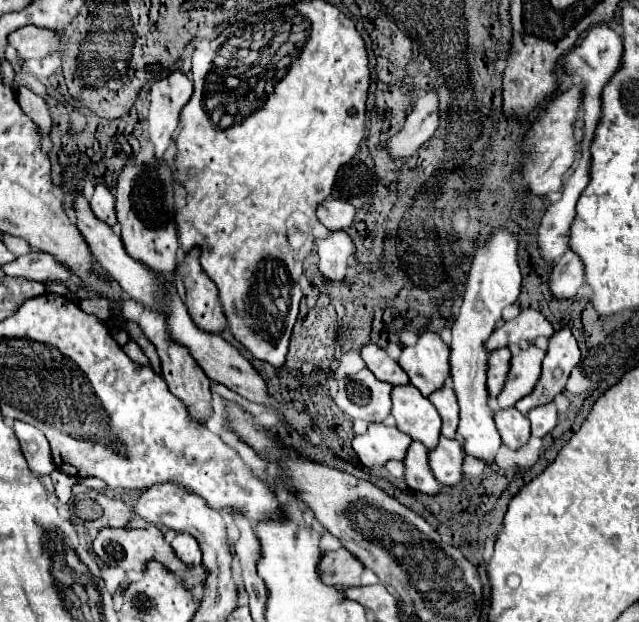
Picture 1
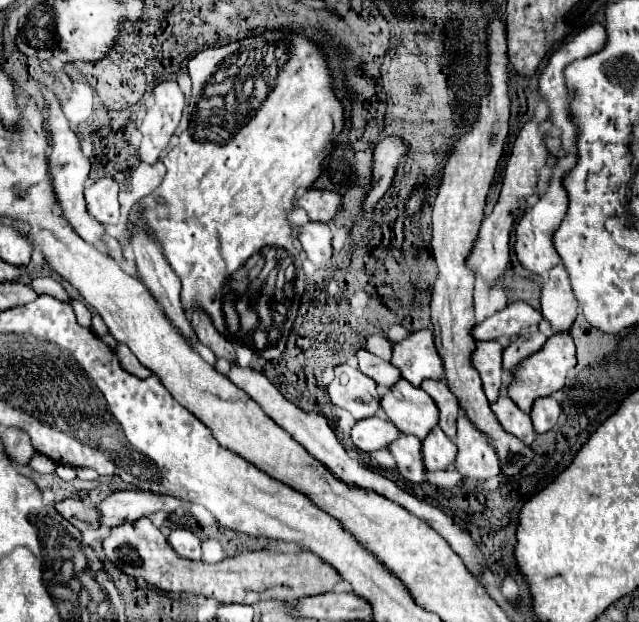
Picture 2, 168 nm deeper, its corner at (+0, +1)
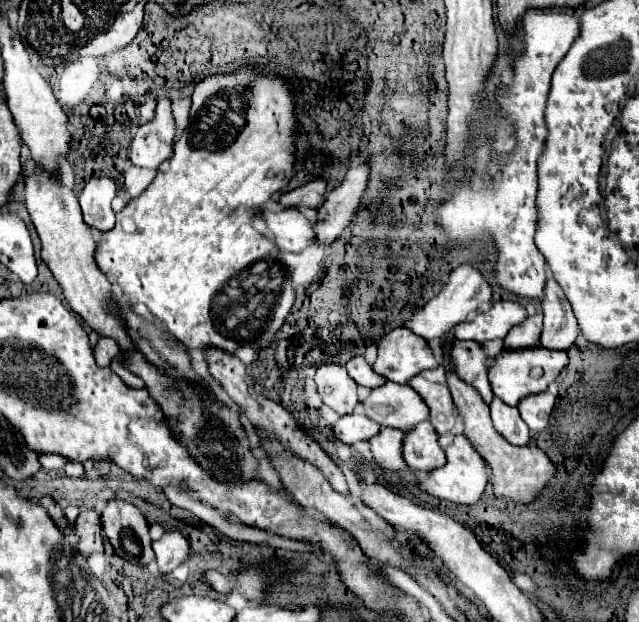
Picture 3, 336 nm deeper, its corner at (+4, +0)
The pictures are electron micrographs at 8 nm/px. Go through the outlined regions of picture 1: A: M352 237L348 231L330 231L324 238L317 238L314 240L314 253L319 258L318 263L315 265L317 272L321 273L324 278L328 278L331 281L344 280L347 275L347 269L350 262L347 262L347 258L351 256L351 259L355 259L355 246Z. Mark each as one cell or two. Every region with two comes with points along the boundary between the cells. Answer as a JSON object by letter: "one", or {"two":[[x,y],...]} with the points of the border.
{"A":"one"}

